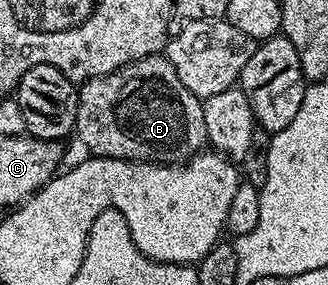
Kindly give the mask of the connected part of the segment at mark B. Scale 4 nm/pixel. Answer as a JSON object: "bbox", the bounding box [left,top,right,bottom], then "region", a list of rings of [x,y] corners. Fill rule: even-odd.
{"bbox":[75,54,208,164],"region":[[[152,54],[137,62],[126,64],[101,78],[92,78],[79,87],[78,116],[75,137],[80,137],[89,155],[97,158],[117,158],[123,162],[162,162],[179,164],[197,157],[208,146],[206,116],[201,99],[194,97],[178,80],[178,72],[167,57]]]}

